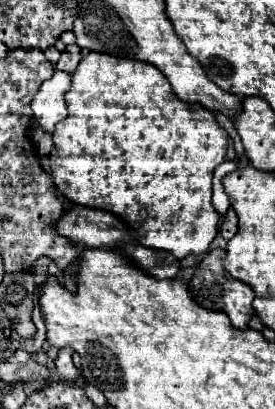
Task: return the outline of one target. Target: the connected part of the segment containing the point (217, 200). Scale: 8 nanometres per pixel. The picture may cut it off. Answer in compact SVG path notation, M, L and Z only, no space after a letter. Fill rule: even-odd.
M234 159L234 161L226 161L226 163L222 163L222 165L218 165L213 175L212 203L214 205L214 208L221 217L224 217L230 208L229 199L226 193L224 192L224 188L222 185L222 179L224 175L226 175L226 173L230 173L232 169L238 169L238 161L236 161L236 159Z

